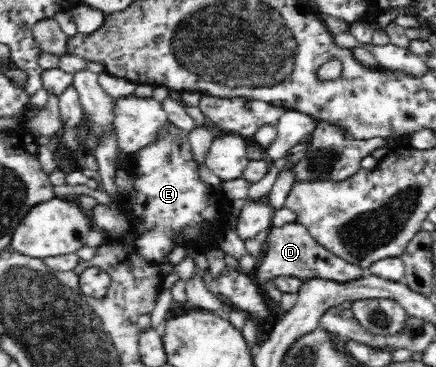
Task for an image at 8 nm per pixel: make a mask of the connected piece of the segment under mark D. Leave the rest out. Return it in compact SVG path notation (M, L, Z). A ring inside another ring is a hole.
M298 222L284 224L281 227L272 227L268 231L267 240L263 245L263 253L253 270L254 279L262 291L265 291L265 283L277 276L296 277L300 280L311 278L323 278L336 282L348 282L362 278L368 273L361 266L346 262L345 259L326 250L308 232L308 229Z

